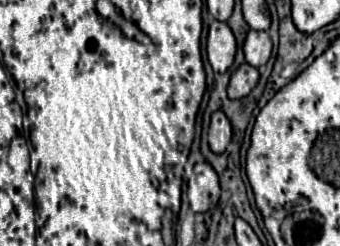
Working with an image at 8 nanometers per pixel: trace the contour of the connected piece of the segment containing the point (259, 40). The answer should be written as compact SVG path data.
M251 29L245 37L245 43L243 43L243 53L245 53L245 61L253 67L259 67L259 65L265 65L271 57L271 49L273 49L273 43L271 43L271 37L267 31L255 31Z

